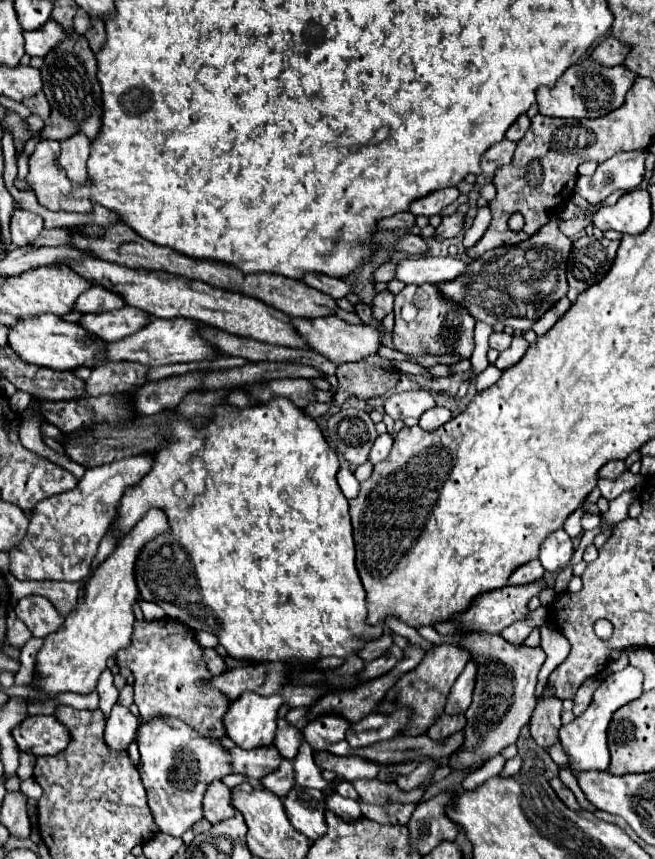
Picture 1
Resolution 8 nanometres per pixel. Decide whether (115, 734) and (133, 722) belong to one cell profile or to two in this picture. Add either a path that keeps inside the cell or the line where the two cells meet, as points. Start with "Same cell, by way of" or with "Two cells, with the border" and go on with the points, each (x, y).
Same cell, by way of (124, 730)

